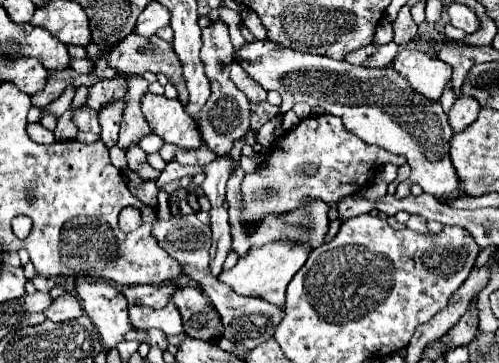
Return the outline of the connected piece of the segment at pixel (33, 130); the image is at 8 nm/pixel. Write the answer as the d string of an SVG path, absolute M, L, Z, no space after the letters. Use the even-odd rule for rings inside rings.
M32 123L26 127L26 133L28 137L34 141L34 143L52 143L54 141L54 133L44 129L40 123Z

